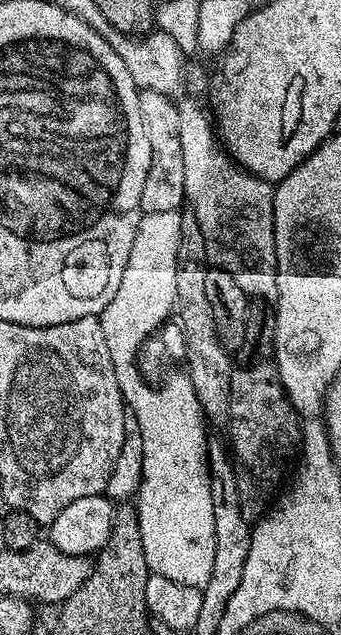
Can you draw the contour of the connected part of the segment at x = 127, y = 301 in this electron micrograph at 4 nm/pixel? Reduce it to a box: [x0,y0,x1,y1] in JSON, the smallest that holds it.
[98,212,213,590]

